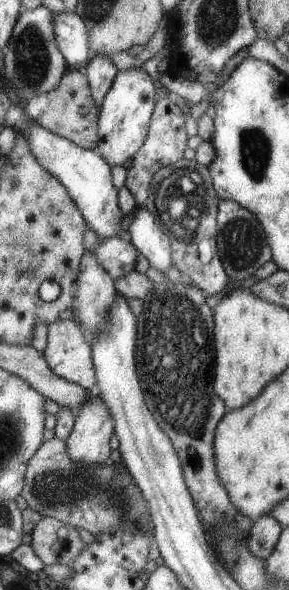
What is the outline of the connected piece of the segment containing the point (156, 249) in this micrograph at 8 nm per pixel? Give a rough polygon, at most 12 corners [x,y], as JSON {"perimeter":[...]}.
{"perimeter":[[148,209],[135,210],[128,231],[150,268],[172,266],[168,236]]}

